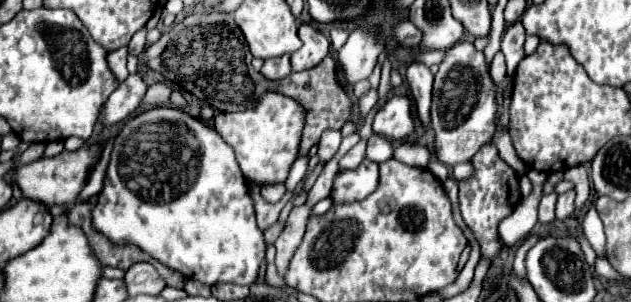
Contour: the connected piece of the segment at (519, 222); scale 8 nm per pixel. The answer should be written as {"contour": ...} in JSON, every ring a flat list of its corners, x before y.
{"contour":[[531,168,527,176,533,182,533,192,517,204,517,208,511,216,507,216,507,220,502,220,498,225,499,237,507,246,513,246,525,239,537,223,537,204,541,200,541,190,547,174]]}

